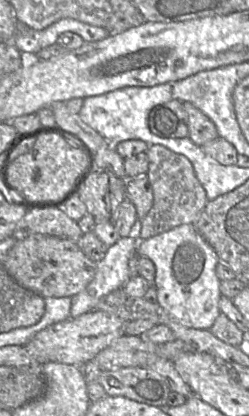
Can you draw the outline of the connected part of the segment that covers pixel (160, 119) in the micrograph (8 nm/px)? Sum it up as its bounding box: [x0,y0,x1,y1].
[148,99,189,138]

